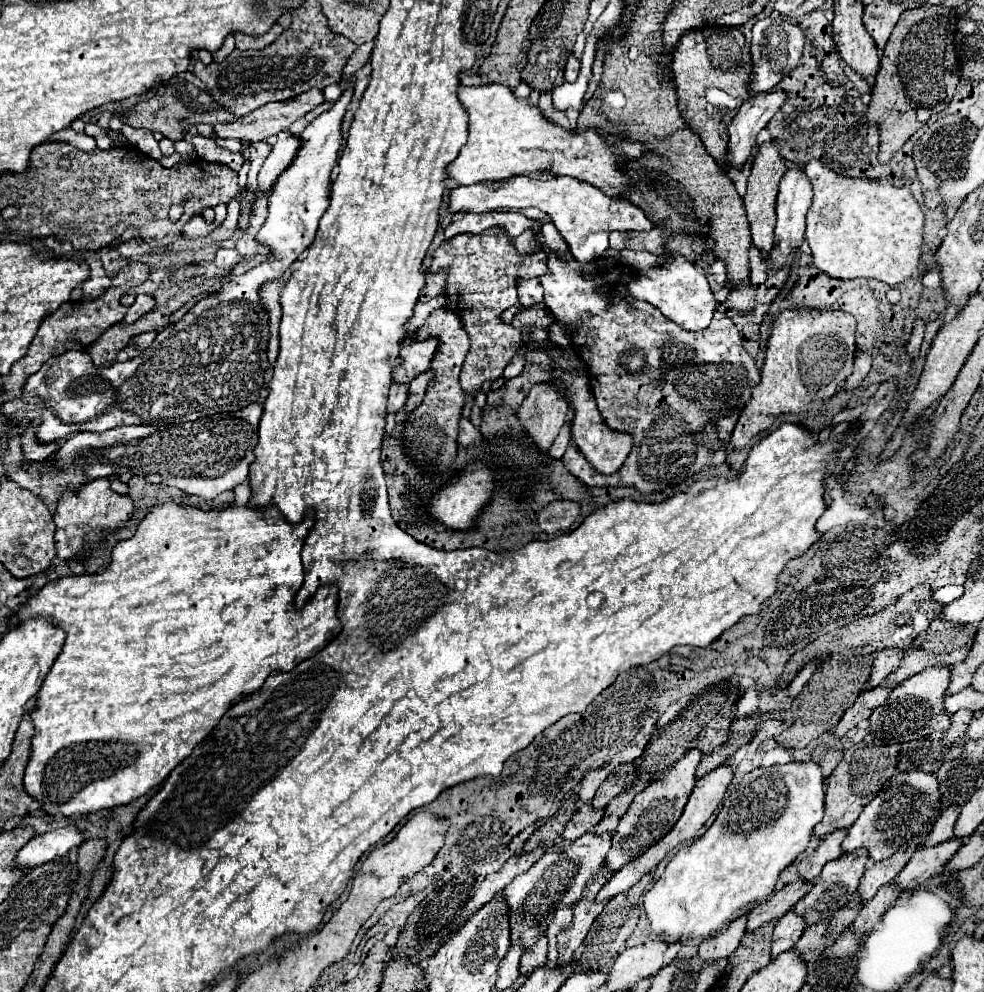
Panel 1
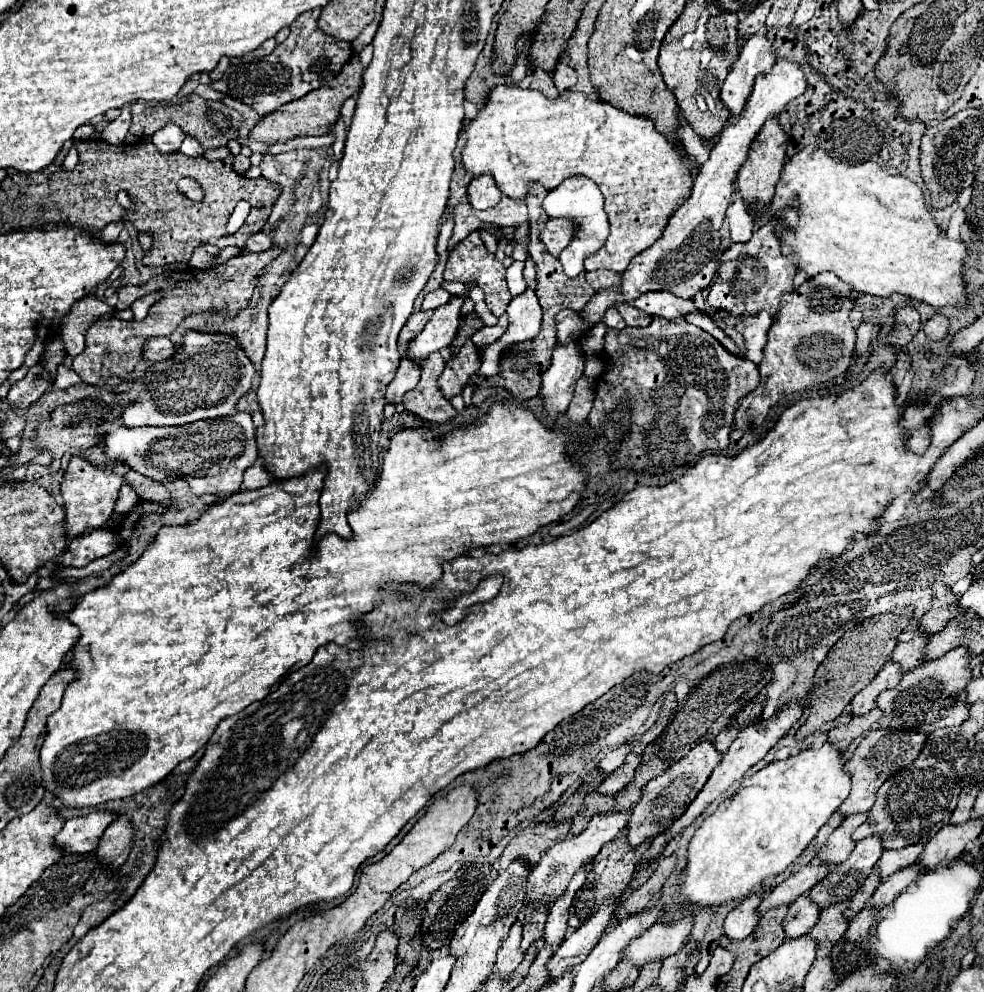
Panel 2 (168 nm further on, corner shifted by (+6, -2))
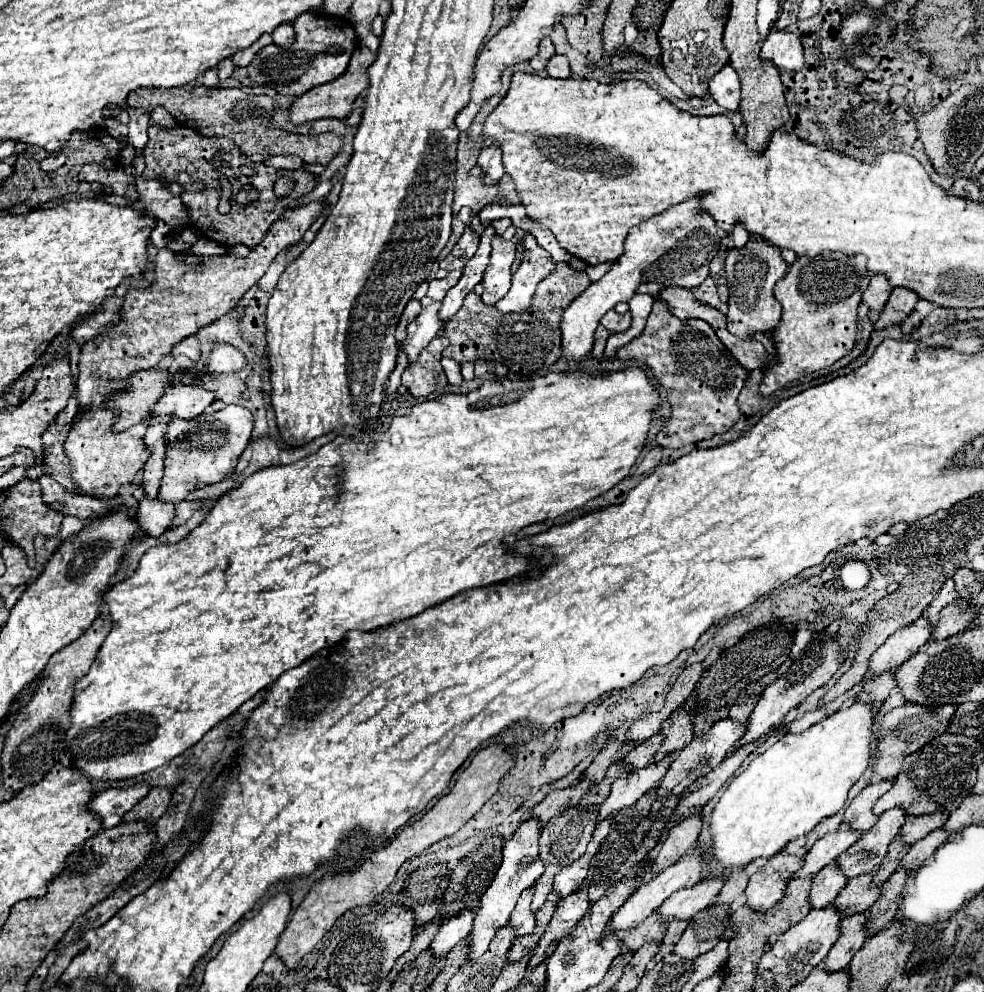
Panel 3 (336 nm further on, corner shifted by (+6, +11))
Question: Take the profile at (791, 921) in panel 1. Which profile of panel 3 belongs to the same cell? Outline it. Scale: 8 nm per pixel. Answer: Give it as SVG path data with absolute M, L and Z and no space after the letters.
M835 863L815 873L813 883L811 883L811 893L809 893L811 909L829 907L845 883L847 883L847 877L837 869Z

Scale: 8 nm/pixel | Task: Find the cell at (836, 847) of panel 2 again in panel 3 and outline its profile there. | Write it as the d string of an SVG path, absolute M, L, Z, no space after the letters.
M875 781L871 785L867 785L853 801L851 805L845 809L845 815L843 815L843 823L849 823L851 827L855 827L859 833L871 829L877 821L877 817L871 813L875 801L887 793L891 789L891 783L893 781Z

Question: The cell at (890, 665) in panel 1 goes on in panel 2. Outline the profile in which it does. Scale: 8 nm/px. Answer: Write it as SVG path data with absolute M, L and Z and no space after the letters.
M917 630L913 640L899 642L899 646L895 646L891 658L899 660L899 664L903 666L903 672L909 672L911 668L915 668L915 666L919 666L923 662L927 642L929 642L929 634Z

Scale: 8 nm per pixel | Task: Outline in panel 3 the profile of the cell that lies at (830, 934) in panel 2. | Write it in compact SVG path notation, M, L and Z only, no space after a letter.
M869 873L859 875L843 887L843 893L839 893L839 897L835 897L833 905L835 905L835 909L839 909L841 917L865 913L877 901L881 891L879 891L879 887L869 887L871 879L873 877Z

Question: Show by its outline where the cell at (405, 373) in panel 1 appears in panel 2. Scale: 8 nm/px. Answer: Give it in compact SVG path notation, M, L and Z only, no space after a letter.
M467 292L461 296L451 296L451 300L439 306L419 336L409 344L409 358L413 362L423 362L429 354L447 348L459 328L461 306L467 298Z

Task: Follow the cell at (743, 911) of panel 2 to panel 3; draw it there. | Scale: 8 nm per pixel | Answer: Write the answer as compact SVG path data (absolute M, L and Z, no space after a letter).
M787 851L769 857L763 867L759 867L745 889L747 905L755 911L771 909L781 897L789 883L789 877L803 865L803 857L791 855Z

